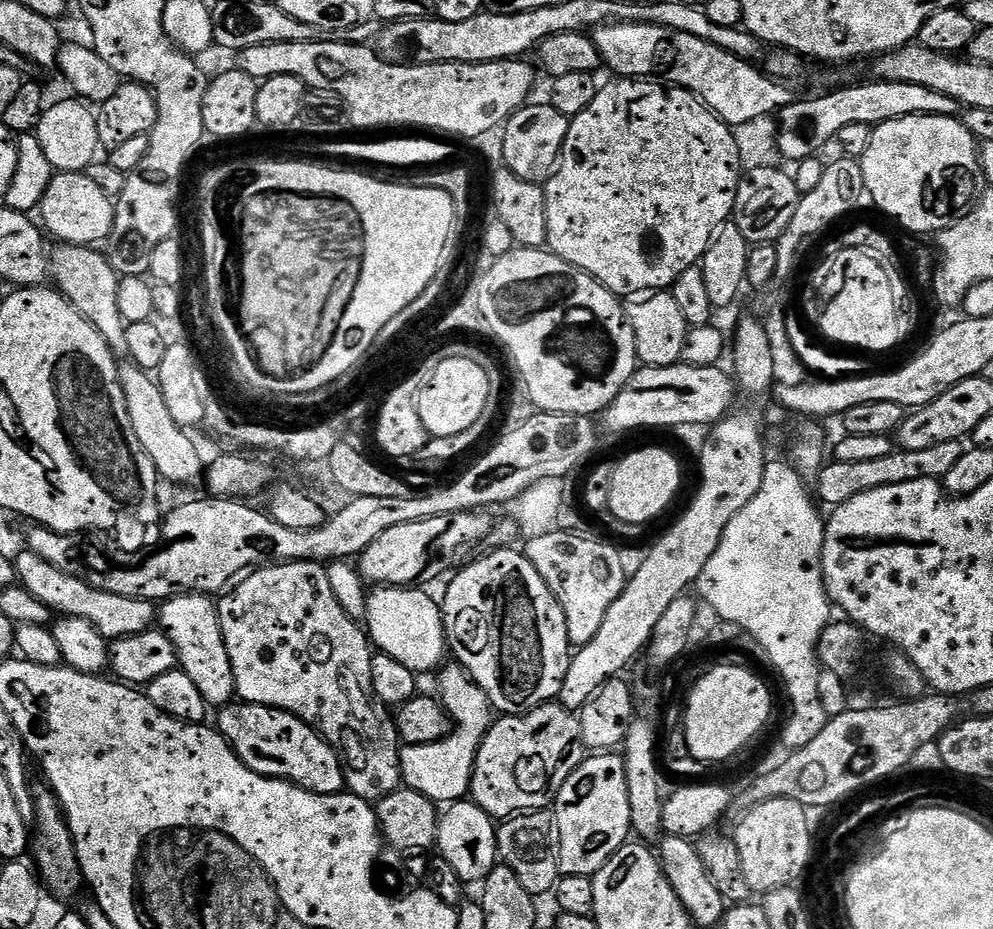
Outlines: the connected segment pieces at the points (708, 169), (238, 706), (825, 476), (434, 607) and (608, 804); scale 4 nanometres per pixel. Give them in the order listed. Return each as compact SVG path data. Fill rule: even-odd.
M616 78L613 81L613 84L605 83L601 87L594 102L590 102L590 106L582 110L582 114L571 117L566 142L560 151L560 163L557 164L552 177L543 185L546 198L547 247L556 256L590 274L614 295L621 298L636 298L641 294L671 289L672 283L676 281L678 274L682 274L682 270L695 268L704 259L704 252L712 240L712 235L721 226L729 223L742 179L742 165L735 131L724 121L719 120L693 92L675 86L665 86L648 78Z
M233 702L219 709L218 731L250 770L275 780L291 780L308 792L334 796L345 791L342 757L320 733L281 708Z
M951 440L938 442L938 446L929 446L926 450L900 448L886 454L886 458L874 458L871 462L838 462L833 459L825 463L816 476L814 496L821 505L835 506L842 502L850 502L854 494L862 494L878 486L890 486L898 482L918 482L918 478L943 481L944 476L950 474L950 469L958 463L958 458L962 458L965 450L965 445L961 441Z
M380 586L369 591L366 635L383 655L394 658L394 662L402 662L402 666L410 671L417 674L432 671L435 673L445 663L444 652L446 656L449 651L444 635L444 614L441 605L437 601L435 604L426 593L419 592L420 590L416 586Z
M592 754L576 767L572 775L562 782L554 805L556 825L560 831L560 874L561 876L596 875L603 864L624 844L629 843L632 832L630 818L630 794L626 786L626 766L623 755Z

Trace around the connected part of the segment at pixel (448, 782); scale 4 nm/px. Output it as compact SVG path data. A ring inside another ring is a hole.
M459 666L439 669L442 701L454 727L449 735L429 744L404 744L400 750L400 779L407 787L418 790L440 806L465 799L472 786L472 771L480 743L494 723L494 709L488 695Z

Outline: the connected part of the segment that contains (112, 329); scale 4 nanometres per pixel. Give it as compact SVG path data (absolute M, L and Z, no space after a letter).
M61 243L59 247L50 256L50 276L53 281L56 279L55 287L60 295L65 296L100 331L113 356L127 357L128 347L124 333L126 325L118 310L118 286L121 277L110 266L107 255L95 247L66 243Z

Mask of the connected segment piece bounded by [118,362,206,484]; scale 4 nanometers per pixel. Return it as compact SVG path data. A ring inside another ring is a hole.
M131 362L121 363L118 369L120 371L122 394L126 396L126 410L130 410L130 422L134 425L134 434L138 434L138 442L142 442L146 454L150 454L157 473L163 479L165 476L172 484L194 483L199 474L201 477L201 474L205 471L205 461L200 461L200 452L196 449L195 442L188 437L190 436L189 433L174 422L157 381L149 373L145 372L144 369Z

